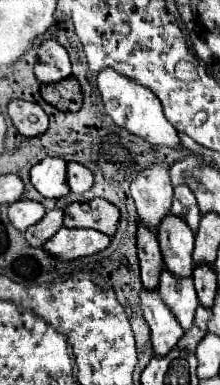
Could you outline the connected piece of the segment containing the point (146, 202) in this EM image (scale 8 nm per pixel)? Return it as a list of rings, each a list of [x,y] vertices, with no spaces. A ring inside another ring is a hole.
[[[161,162],[149,164],[129,186],[137,206],[137,214],[143,224],[157,228],[161,216],[167,216],[173,200],[173,184],[169,178],[169,166]]]

